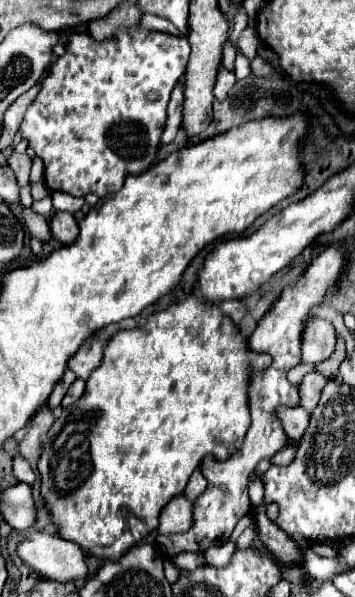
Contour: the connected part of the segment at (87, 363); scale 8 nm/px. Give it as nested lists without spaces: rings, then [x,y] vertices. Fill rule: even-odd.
[[[87,339],[77,353],[69,359],[67,367],[83,381],[91,375],[93,369],[97,369],[103,363],[103,345],[97,339]]]

